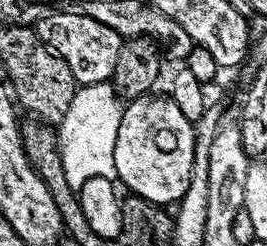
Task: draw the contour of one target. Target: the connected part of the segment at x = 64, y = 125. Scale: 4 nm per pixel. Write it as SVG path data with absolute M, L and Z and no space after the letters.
M110 82L84 83L76 86L69 110L57 125L61 165L65 165L65 181L76 193L89 181L89 177L116 178L114 167L114 145L124 110L120 99Z

